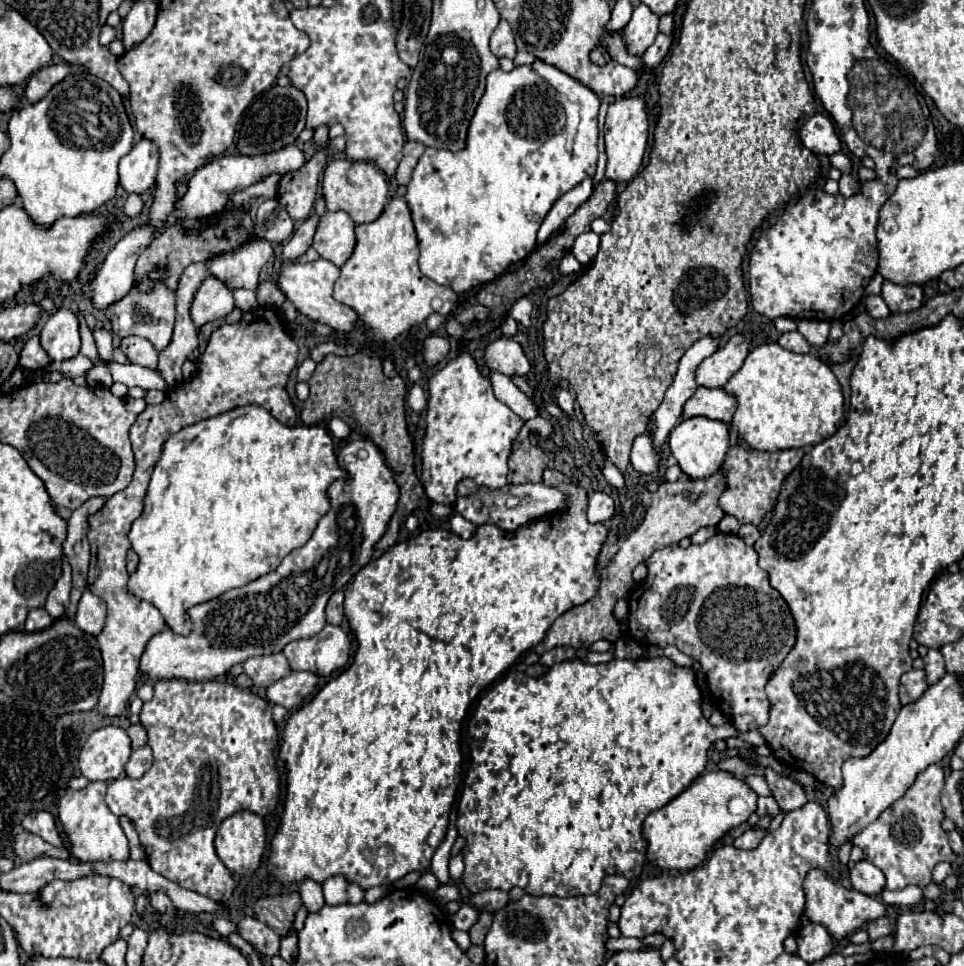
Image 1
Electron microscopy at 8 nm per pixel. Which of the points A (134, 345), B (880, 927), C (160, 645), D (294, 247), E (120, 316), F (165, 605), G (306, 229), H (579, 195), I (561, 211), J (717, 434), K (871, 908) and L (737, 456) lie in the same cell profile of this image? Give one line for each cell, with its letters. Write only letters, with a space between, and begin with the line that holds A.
A
B
C
D G
E
F
H I
J
K
L

